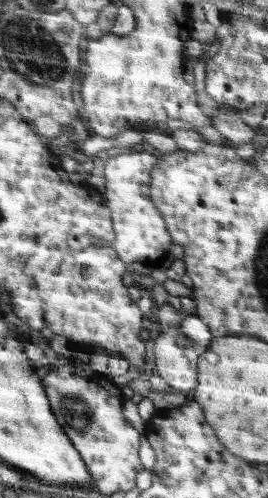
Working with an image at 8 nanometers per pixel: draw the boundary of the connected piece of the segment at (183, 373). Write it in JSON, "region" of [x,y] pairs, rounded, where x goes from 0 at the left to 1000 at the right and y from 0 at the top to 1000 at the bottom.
{"region":[[[604,661],[575,685],[575,717],[586,751],[646,781],[701,785],[731,773],[731,725],[750,717],[731,709],[731,689],[701,681],[672,661]]]}

